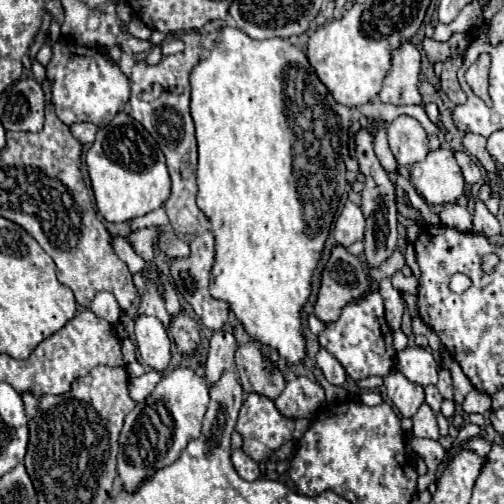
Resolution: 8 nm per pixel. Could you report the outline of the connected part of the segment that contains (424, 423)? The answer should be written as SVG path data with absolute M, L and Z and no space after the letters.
M422 404L420 410L412 418L414 422L414 436L416 438L430 438L430 440L440 440L438 424L436 424L436 414L428 408L428 404Z

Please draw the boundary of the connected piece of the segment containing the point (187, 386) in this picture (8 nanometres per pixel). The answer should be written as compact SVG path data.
M176 368L160 380L154 392L136 404L136 408L126 416L124 428L120 432L120 452L118 452L118 476L128 492L136 490L138 484L154 474L156 470L172 464L186 444L200 436L208 406L210 386L206 378L198 376L192 368Z

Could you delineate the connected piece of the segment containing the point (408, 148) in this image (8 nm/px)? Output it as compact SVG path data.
M398 116L388 128L388 144L400 166L412 166L428 154L428 138L422 124L410 116Z

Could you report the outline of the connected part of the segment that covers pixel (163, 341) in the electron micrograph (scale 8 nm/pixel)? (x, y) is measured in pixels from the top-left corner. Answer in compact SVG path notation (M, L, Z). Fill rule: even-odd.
M154 316L136 318L136 344L142 356L142 362L156 372L164 372L170 366L170 338L166 328Z

